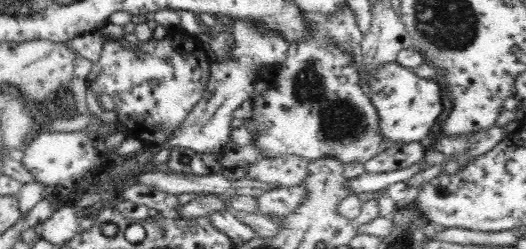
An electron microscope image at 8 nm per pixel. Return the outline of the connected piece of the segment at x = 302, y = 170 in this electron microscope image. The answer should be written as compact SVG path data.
M296 155L262 158L246 167L245 176L272 187L291 188L303 185L308 164Z

